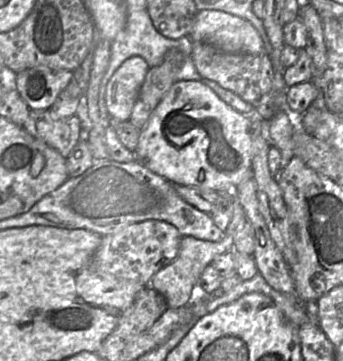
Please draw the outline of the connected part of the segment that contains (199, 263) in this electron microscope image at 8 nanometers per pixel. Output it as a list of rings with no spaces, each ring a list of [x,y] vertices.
[[[238,199],[234,200],[233,217],[220,241],[213,242],[197,239],[193,236],[183,237],[180,249],[176,258],[168,265],[161,268],[152,278],[150,287],[158,291],[166,300],[168,307],[183,307],[190,301],[194,285],[199,282],[200,276],[206,266],[211,264],[214,258],[225,252],[229,252],[234,247],[234,236],[237,228],[243,219],[247,219],[244,209]]]

